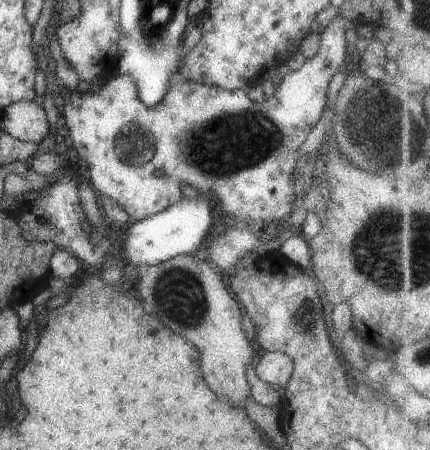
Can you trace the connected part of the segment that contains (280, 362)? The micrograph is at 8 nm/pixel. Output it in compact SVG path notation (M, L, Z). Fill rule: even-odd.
M266 352L259 359L259 363L255 367L255 373L261 381L274 388L283 389L291 379L293 369L293 359L285 353Z

